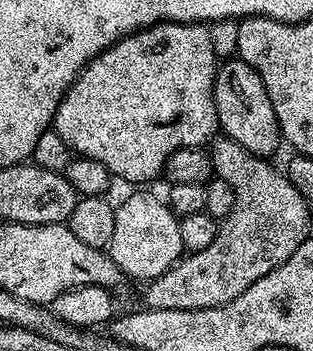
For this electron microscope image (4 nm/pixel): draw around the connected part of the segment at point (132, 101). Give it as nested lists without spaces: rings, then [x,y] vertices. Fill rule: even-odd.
[[[161,21],[157,25],[150,25],[147,29],[141,29],[137,33],[131,33],[123,37],[116,45],[110,45],[101,55],[97,55],[91,62],[79,72],[79,77],[67,89],[63,102],[57,107],[53,122],[53,131],[71,149],[72,154],[97,159],[97,163],[105,163],[112,178],[123,181],[151,181],[155,176],[162,174],[167,167],[169,155],[178,149],[198,149],[206,146],[216,136],[219,129],[217,119],[217,107],[215,106],[215,71],[217,58],[213,47],[209,44],[209,31],[207,25],[196,23],[186,25],[180,21]]]

